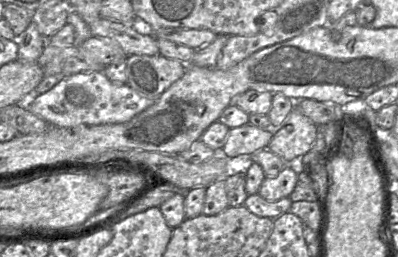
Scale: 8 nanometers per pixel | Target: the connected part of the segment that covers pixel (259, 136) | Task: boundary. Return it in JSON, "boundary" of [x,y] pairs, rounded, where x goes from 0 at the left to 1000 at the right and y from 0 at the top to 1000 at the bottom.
{"boundary":[[[628,482],[580,498],[555,580],[555,603],[568,615],[590,615],[668,580],[686,533],[686,510],[661,506]]]}

